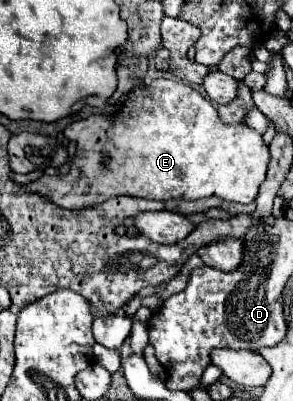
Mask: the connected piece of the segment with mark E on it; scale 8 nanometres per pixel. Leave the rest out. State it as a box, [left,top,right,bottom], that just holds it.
[24,79,270,211]

